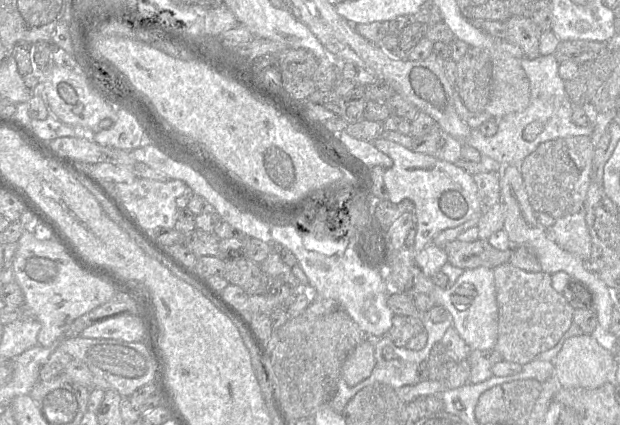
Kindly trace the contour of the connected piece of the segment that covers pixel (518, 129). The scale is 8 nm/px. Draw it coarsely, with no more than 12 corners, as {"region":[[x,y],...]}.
{"region":[[554,55],[523,57],[527,109],[471,129],[463,144],[500,173],[547,141],[589,136]]}

